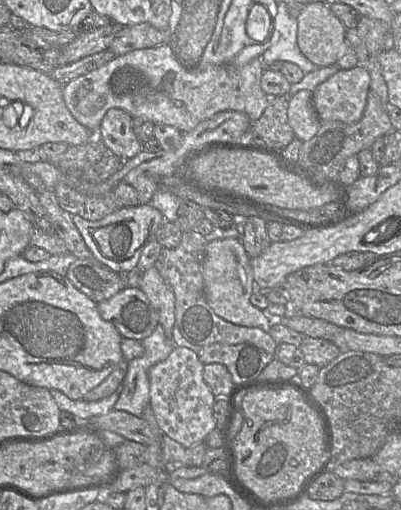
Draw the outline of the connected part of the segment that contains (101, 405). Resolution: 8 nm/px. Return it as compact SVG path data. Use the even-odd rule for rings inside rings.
M123 383L110 396L100 401L86 401L84 399L72 400L57 389L49 389L52 397L61 411L68 411L78 417L81 421L107 414L114 410L114 404L118 400L123 388Z

